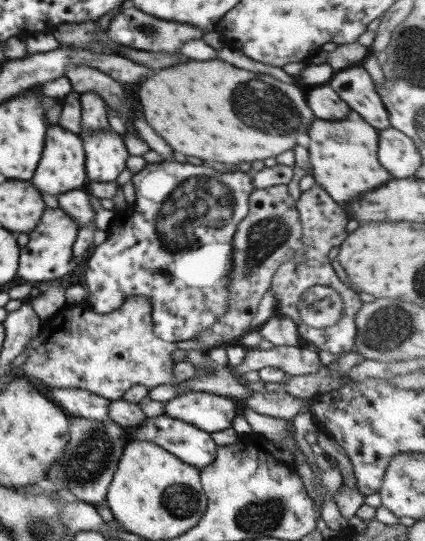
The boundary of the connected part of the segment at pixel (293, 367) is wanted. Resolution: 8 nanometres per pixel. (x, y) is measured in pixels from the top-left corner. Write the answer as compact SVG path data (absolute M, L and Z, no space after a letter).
M273 346L272 349L247 348L240 365L229 366L233 375L244 375L249 371L257 371L263 367L281 369L289 376L305 376L313 374L323 367L317 353L298 346Z

